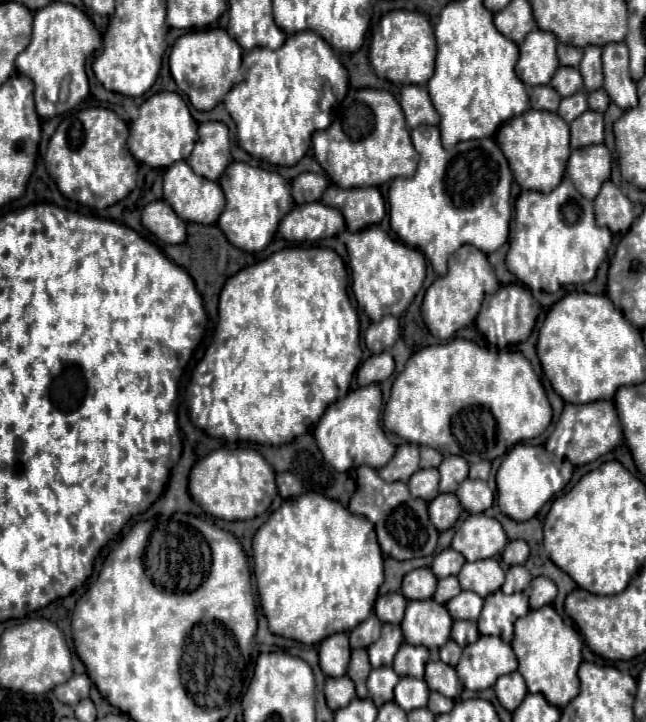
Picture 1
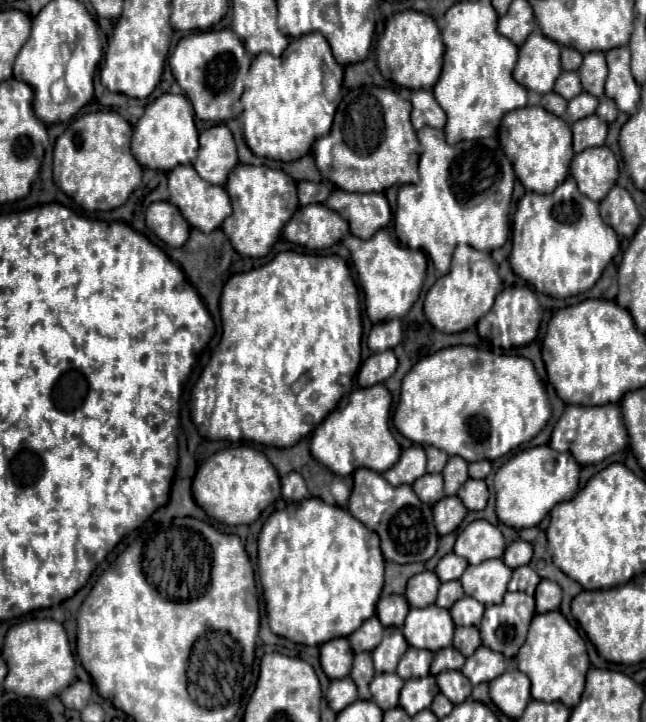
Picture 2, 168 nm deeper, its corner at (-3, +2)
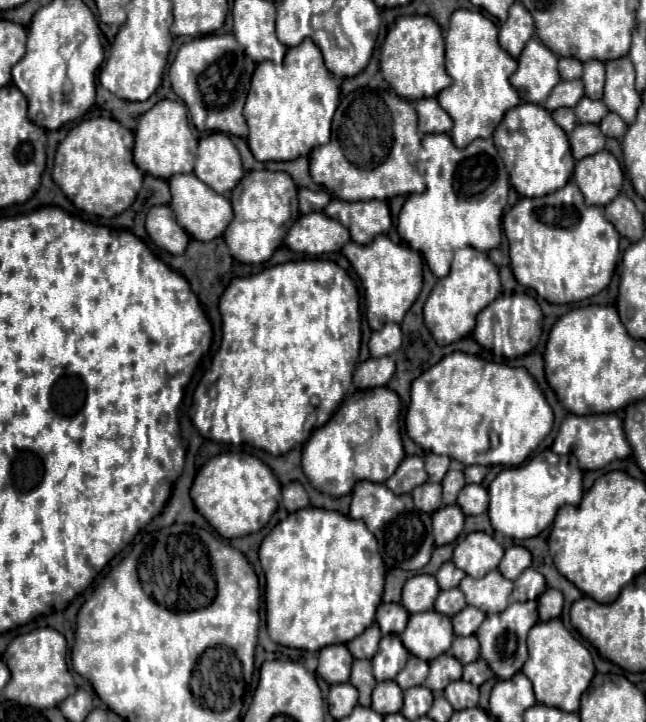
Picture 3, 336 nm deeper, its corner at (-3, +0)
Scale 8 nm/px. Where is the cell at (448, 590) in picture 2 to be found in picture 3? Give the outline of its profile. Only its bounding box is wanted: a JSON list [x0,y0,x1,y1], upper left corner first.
[434,588,466,616]

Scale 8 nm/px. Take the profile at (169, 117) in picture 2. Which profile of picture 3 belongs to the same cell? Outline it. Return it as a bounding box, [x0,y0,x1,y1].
[134,100,194,178]

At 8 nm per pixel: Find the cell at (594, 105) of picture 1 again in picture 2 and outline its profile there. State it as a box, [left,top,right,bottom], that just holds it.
[596,98,618,124]

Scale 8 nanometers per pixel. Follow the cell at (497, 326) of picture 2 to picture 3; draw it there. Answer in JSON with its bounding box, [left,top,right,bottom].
[474,294,542,358]

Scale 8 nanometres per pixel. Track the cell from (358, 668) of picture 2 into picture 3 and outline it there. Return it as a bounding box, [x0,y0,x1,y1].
[350,660,376,706]

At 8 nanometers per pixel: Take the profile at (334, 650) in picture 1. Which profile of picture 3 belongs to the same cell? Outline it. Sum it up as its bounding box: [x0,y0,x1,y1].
[318,644,352,684]

